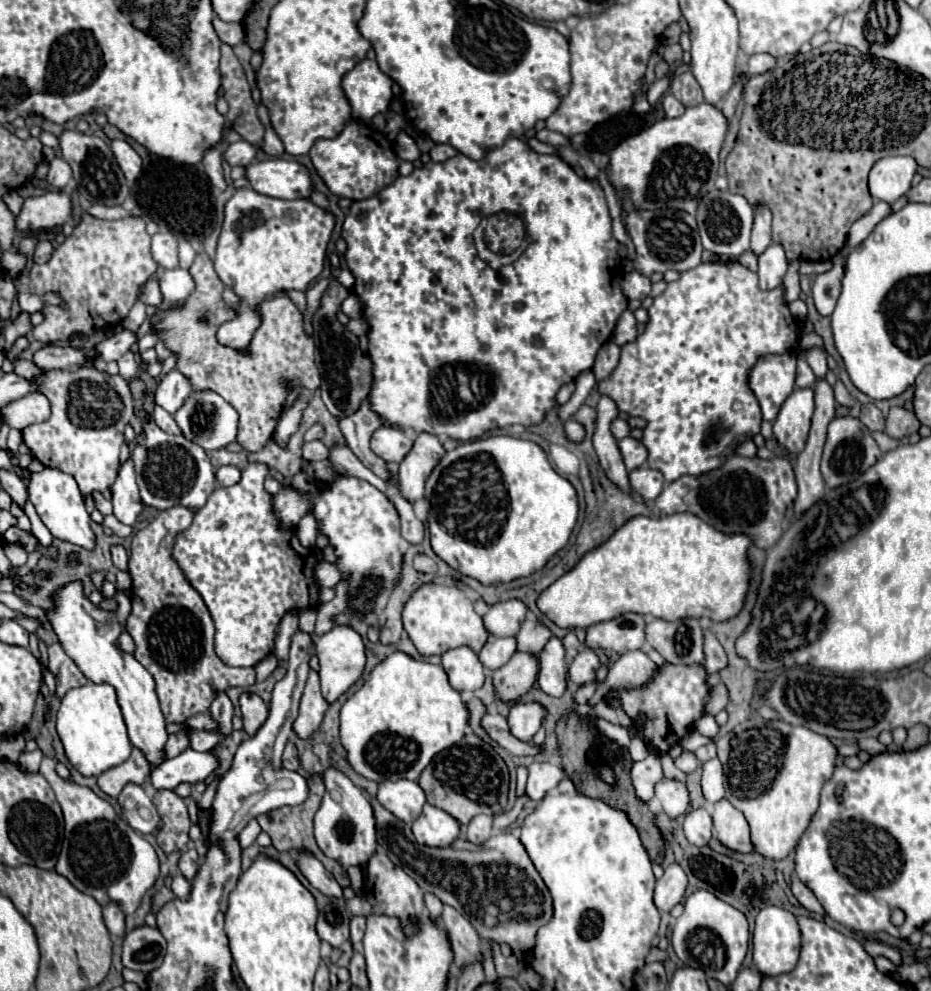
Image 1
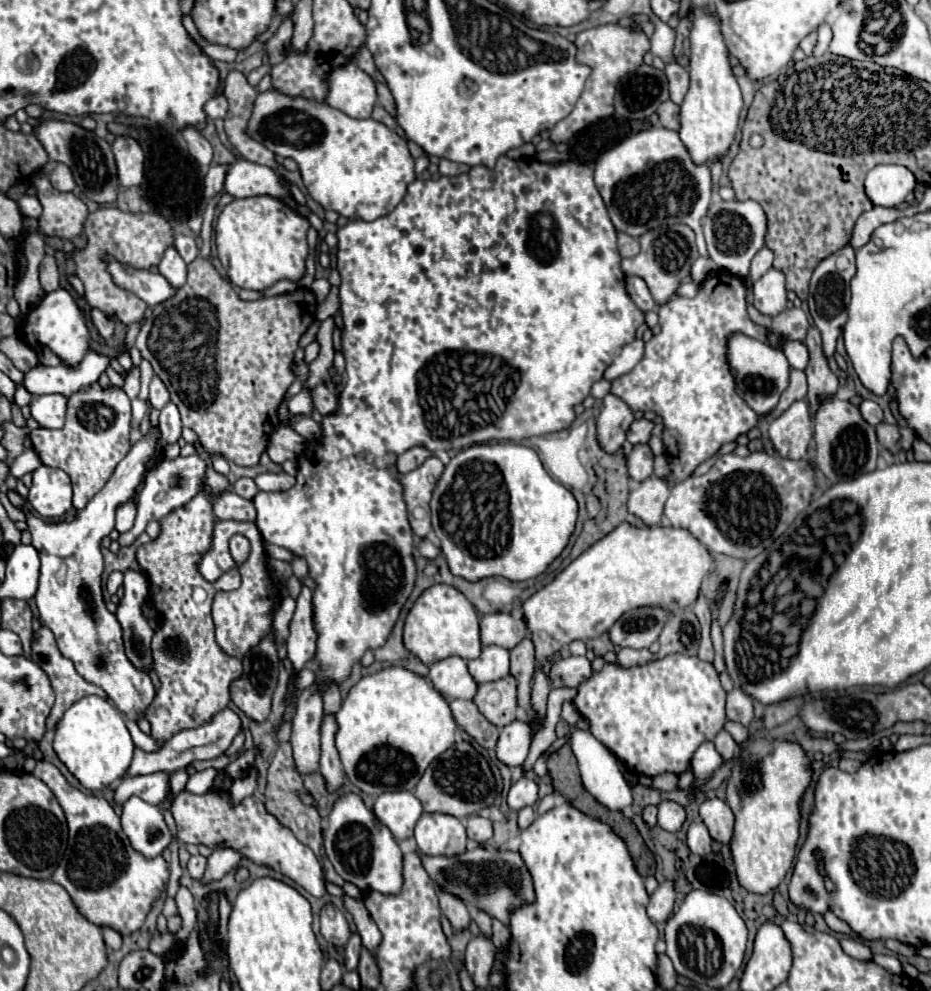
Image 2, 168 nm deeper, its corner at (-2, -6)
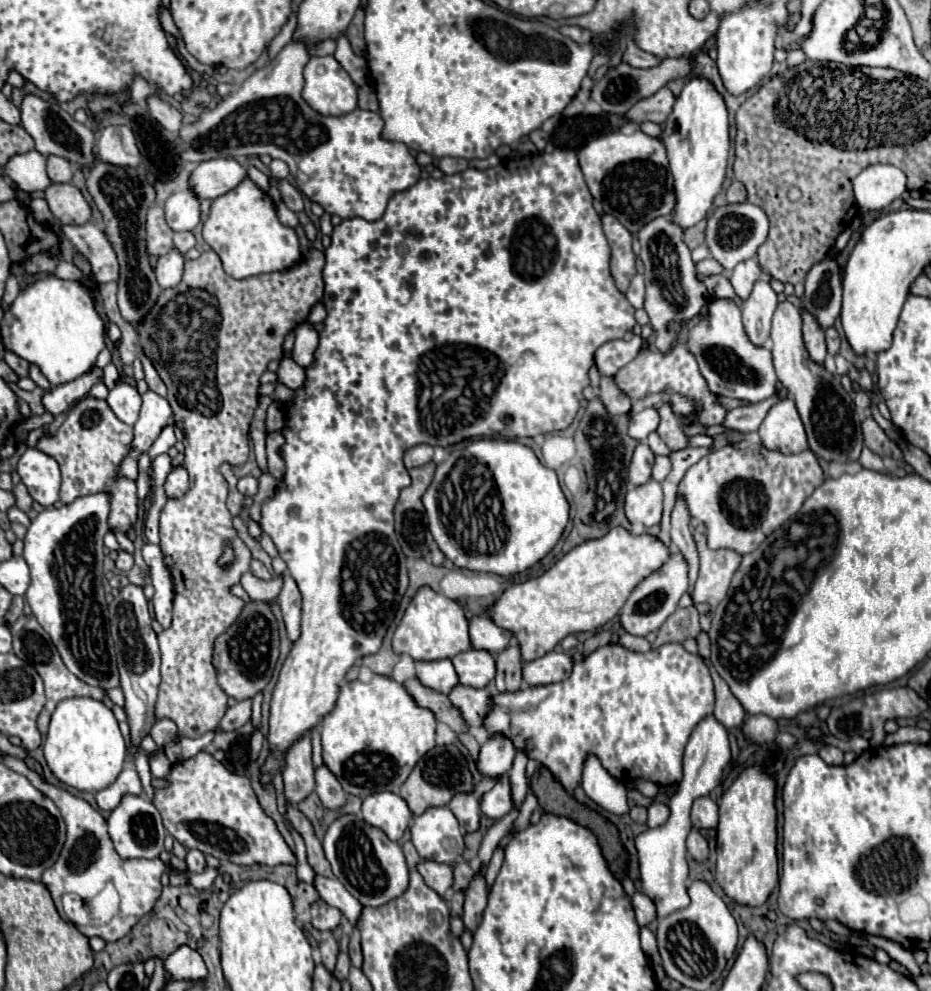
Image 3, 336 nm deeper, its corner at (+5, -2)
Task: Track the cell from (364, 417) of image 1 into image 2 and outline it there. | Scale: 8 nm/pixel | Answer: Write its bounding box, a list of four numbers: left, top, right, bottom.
[313,384,339,416]

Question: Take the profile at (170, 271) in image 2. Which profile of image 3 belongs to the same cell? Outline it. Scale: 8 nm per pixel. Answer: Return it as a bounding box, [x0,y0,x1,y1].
[154,250,184,290]

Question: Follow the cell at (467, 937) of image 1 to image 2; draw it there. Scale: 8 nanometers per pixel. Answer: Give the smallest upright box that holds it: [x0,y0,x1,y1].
[439,892,471,930]

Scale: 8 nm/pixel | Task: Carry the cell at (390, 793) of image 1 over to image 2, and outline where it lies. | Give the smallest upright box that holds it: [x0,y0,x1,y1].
[373,792,423,842]

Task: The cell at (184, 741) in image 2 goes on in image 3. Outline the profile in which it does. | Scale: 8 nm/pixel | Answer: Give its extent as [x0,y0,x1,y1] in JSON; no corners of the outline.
[220,700,252,730]

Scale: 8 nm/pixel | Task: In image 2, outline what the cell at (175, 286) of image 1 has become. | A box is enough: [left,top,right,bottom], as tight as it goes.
[107,256,175,306]

